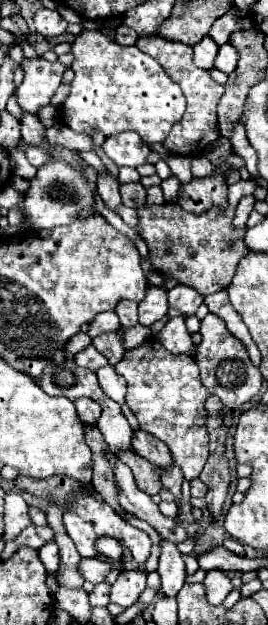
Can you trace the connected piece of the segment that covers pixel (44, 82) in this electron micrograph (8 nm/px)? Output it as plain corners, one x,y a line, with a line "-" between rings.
43,57
23,59
21,65
25,69
25,79
17,87
17,103
25,113
37,115
41,107
51,103
51,97
57,91
67,65
59,61
49,63

